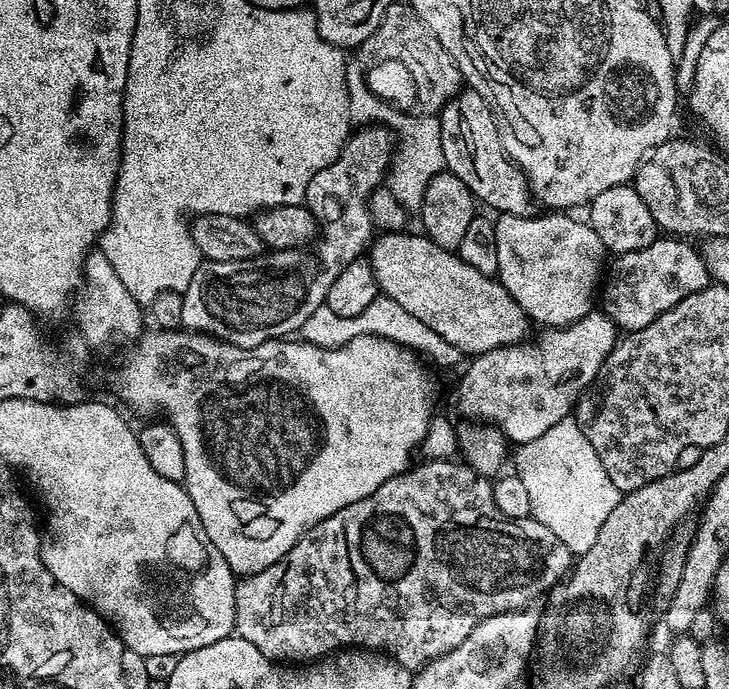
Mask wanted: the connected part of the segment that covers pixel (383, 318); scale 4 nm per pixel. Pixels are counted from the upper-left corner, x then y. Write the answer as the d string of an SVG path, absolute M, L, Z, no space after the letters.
M383 294L377 295L376 300L370 302L366 310L362 310L362 314L354 314L354 318L338 318L338 314L334 314L326 307L314 310L310 318L300 321L298 332L307 344L319 348L340 348L359 336L380 336L384 340L392 340L401 348L407 348L413 353L425 352L436 364L444 364L447 360L457 359L458 356L456 348L450 346L446 338L434 334L434 330L427 328L423 322L418 322L414 314L406 314L406 310L398 306L398 302Z

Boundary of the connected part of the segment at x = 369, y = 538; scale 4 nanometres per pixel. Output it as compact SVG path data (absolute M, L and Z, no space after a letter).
M432 458L427 462L428 464L417 463L415 466L409 467L408 471L402 476L395 476L390 478L382 486L378 486L378 490L374 490L374 494L370 494L366 498L362 498L358 502L354 502L350 506L346 506L342 510L335 512L330 518L326 518L322 522L318 522L300 537L300 541L288 552L287 556L282 561L282 567L279 569L280 580L275 575L275 571L269 570L255 578L244 578L236 585L236 632L242 638L246 638L246 642L254 642L254 646L258 646L258 650L262 650L262 654L266 659L273 662L315 662L329 654L335 653L337 650L347 649L349 646L355 646L360 650L379 650L381 653L387 654L400 664L403 664L405 668L409 670L419 670L428 663L429 660L440 656L444 652L449 652L458 647L464 640L467 640L468 635L474 630L476 624L480 624L488 616L496 616L500 612L511 612L513 610L523 609L525 606L533 603L532 599L541 592L541 594L547 593L556 584L559 584L562 577L573 567L574 557L569 552L566 546L562 546L562 542L558 542L558 538L554 538L554 533L551 530L546 530L546 526L542 526L542 522L533 520L531 518L522 520L512 520L510 517L503 516L499 512L498 506L495 505L494 494L492 493L493 481L489 477L480 475L479 472L475 472L473 468L469 468L467 464L463 462L457 462L452 458Z

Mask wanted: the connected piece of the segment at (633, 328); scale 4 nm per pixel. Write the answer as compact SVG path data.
M658 238L642 250L621 252L613 259L616 260L613 264L611 261L602 280L602 292L604 290L602 311L604 315L612 319L612 323L616 325L617 329L623 330L625 333L637 332L639 328L650 326L650 322L654 322L666 310L678 306L678 302L682 302L682 298L708 287L710 283L708 268L705 267L699 251L688 244L691 243L680 238Z

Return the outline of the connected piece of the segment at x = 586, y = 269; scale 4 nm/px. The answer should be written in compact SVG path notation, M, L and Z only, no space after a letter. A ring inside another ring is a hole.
M548 212L546 216L539 216L534 214L531 216L520 216L520 215L506 215L501 213L494 222L495 226L495 241L497 243L497 257L498 257L498 272L497 277L503 287L508 293L514 298L516 304L522 306L523 310L529 316L531 321L536 321L544 324L545 327L568 327L573 324L574 321L582 319L588 312L593 309L592 296L594 290L599 287L605 266L604 256L606 257L606 250L602 246L602 240L598 234L594 233L592 227L590 227L585 221L574 220L568 216L568 214L562 212Z

